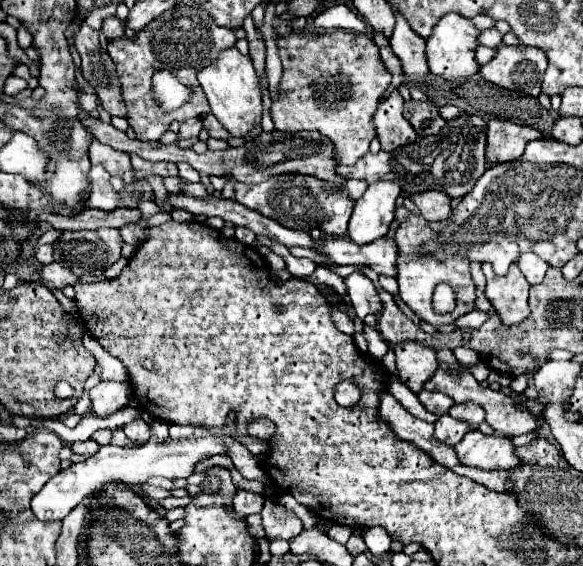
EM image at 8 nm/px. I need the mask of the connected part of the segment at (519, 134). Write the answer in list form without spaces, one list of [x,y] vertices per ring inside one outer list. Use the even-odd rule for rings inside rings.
[[[490,119],[486,157],[490,163],[514,161],[524,153],[526,143],[530,143],[534,139],[542,139],[542,133],[530,125]]]

